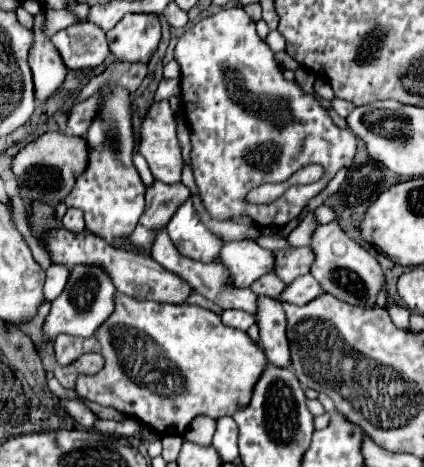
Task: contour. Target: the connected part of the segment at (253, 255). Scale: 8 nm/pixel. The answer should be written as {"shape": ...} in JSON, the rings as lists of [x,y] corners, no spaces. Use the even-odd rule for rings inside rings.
{"shape":[[[232,240],[222,244],[214,262],[228,270],[228,286],[248,288],[254,280],[258,280],[258,276],[272,272],[274,254],[252,240]]]}

